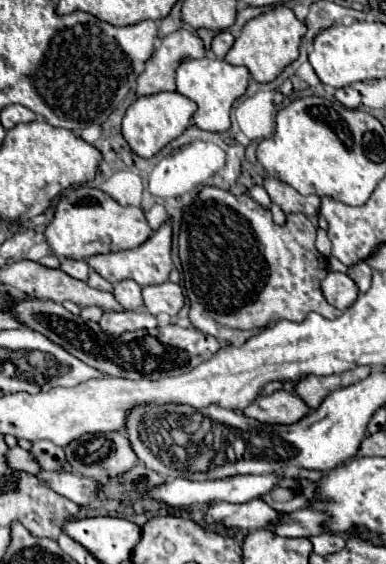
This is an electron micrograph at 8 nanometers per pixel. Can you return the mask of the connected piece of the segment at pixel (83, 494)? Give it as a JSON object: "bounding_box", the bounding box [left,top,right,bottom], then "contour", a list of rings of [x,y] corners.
{"bounding_box":[38,471,96,505],"contour":[[[40,471],[38,479],[40,479],[40,483],[48,485],[58,495],[62,495],[78,505],[88,505],[96,497],[96,493],[94,493],[96,481],[88,479],[88,477],[78,477],[78,475],[66,473],[66,471],[62,471],[62,473]]]}

